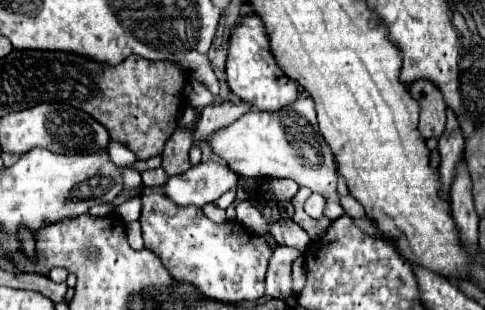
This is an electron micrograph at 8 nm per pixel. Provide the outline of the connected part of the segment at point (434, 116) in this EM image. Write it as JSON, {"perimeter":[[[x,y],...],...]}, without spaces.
{"perimeter":[[[419,79],[411,83],[409,91],[421,105],[421,117],[419,117],[421,135],[425,139],[431,139],[431,137],[439,139],[439,135],[443,135],[445,131],[445,111],[447,111],[441,91],[437,89],[435,83],[427,79]]]}

